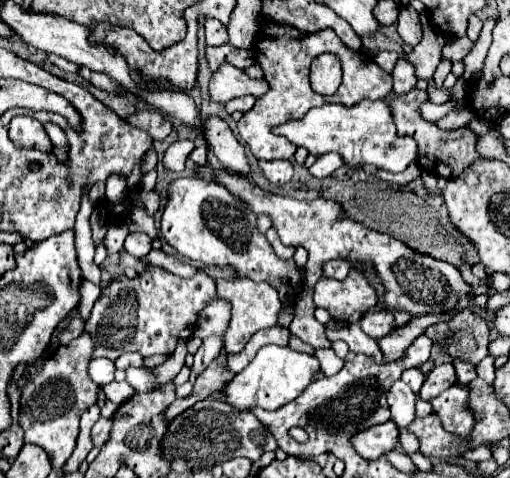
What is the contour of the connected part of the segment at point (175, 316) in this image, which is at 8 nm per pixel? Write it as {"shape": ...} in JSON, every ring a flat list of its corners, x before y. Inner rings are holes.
{"shape":[[148,267,134,279,116,275,108,287,102,289,102,299,94,303,92,315,86,323,86,333,94,341,94,359,106,357,116,361,128,351,136,351,144,359,152,355,172,355,180,337,192,337,196,315,212,295,216,295,216,283,202,269,190,279,172,275,162,267]]}

